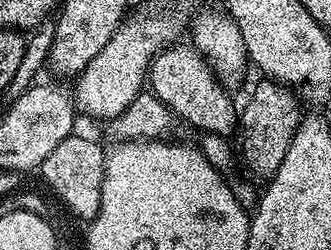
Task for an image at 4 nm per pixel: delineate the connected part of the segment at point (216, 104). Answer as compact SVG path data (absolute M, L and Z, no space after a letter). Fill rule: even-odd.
M176 42L155 55L149 73L149 88L167 107L172 117L184 120L200 133L215 133L230 137L237 128L237 104L227 97L224 85L215 75L206 58L190 43Z

